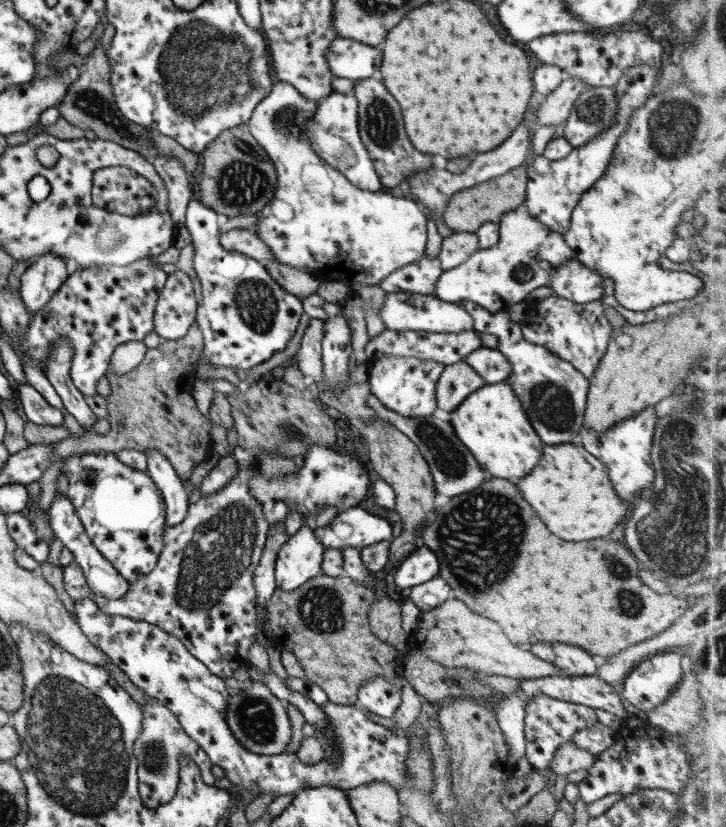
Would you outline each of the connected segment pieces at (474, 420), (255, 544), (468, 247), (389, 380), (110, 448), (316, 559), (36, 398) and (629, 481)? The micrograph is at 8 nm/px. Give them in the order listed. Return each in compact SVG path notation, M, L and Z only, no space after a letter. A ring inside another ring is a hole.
M504 382L484 384L450 413L448 423L461 444L479 462L479 468L497 478L523 478L539 462L542 442L531 428L522 404Z
M237 473L232 476L232 479L229 480L227 484L224 484L224 487L217 490L217 492L202 497L199 496L194 503L189 503L185 518L181 520L179 524L176 524L175 526L164 526L162 532L163 548L158 556L156 565L146 575L140 576L137 580L134 580L133 584L128 587L127 592L122 595L121 599L107 600L100 596L95 596L86 585L83 571L74 560L62 568L63 590L65 590L65 594L68 594L72 601L85 597L92 598L103 614L108 614L109 616L125 616L125 618L155 625L157 628L163 630L163 632L178 638L179 642L181 642L181 644L189 651L189 654L192 654L197 660L199 660L199 662L202 662L211 674L222 679L229 678L232 671L237 670L237 668L247 669L249 667L249 662L247 660L248 648L250 647L253 638L255 638L254 634L256 633L256 594L254 593L252 576L264 547L264 542L268 534L268 527L268 522L265 520L263 512L261 512L261 508L259 508L259 504L257 504L255 498L251 496L250 490L248 489L247 478L244 478L240 473Z
M453 232L443 238L440 245L439 259L442 272L460 266L467 258L478 250L478 240L474 233Z
M382 354L382 356L376 356L375 360L366 362L365 365L369 390L383 406L387 407L387 410L401 416L431 415L436 407L435 385L443 371L443 364L431 360Z
M194 323L179 340L161 340L156 348L145 351L141 362L127 374L117 375L108 367L104 376L110 393L104 398L109 431L104 435L84 431L76 439L64 438L54 443L51 462L66 456L103 451L116 453L123 449L136 451L154 448L173 467L181 482L188 482L192 470L212 454L208 417L196 409L190 388L195 380L195 367L202 351L202 334Z
M306 524L292 534L277 551L274 562L274 583L277 588L292 591L306 580L321 575L325 547Z
M25 381L16 384L18 400L21 402L25 420L37 425L59 426L63 424L63 413L53 408L32 386Z
M654 406L645 407L640 413L610 426L605 432L594 433L583 426L578 430L580 445L604 464L615 494L628 502L631 502L634 495L641 490L652 487L655 469L650 459L650 452L652 432L657 419Z

